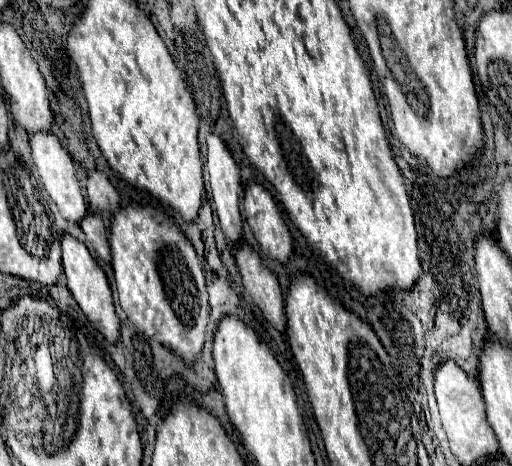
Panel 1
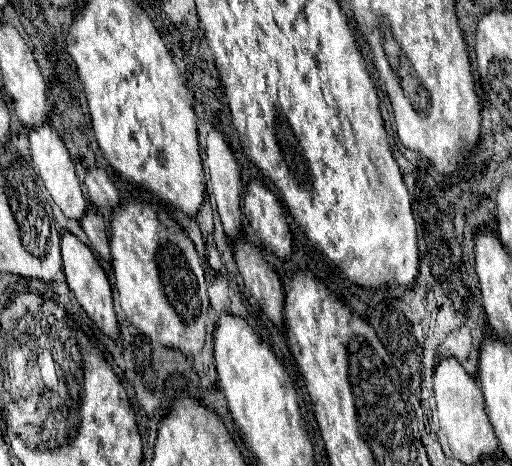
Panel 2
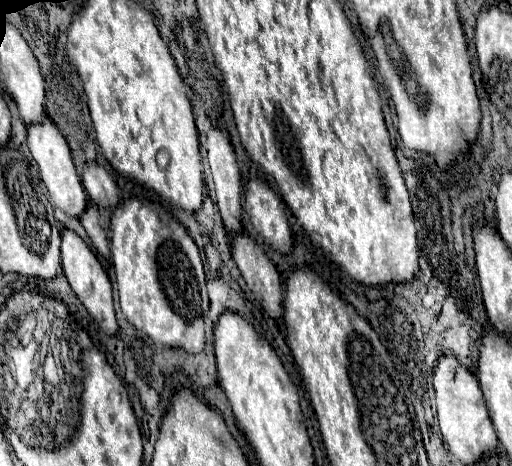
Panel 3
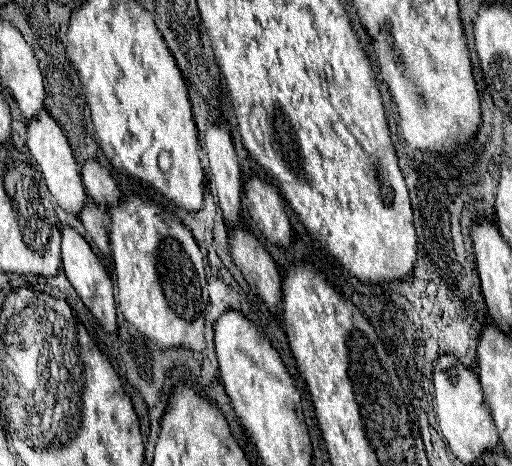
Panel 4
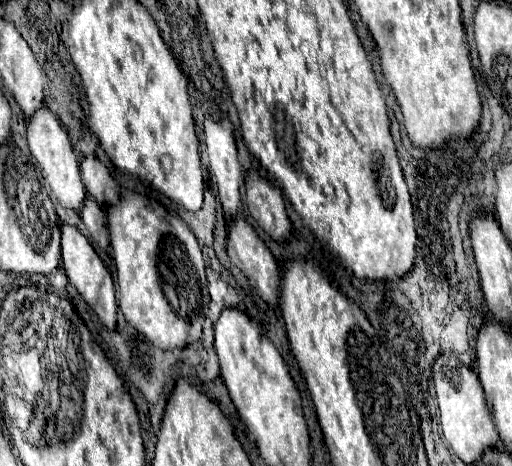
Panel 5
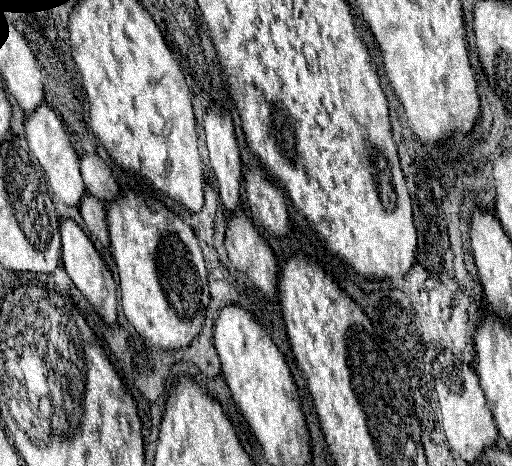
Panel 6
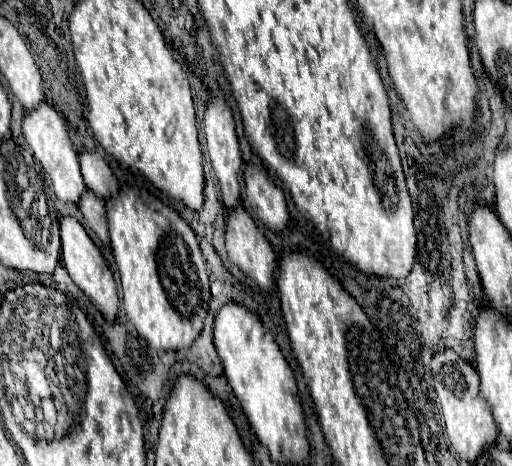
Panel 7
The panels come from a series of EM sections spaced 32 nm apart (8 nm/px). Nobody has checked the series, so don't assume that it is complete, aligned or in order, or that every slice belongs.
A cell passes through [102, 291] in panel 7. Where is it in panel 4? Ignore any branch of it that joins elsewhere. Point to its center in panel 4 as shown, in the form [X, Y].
[87, 275]

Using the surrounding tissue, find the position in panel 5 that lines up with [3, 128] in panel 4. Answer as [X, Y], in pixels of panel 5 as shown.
[3, 128]

